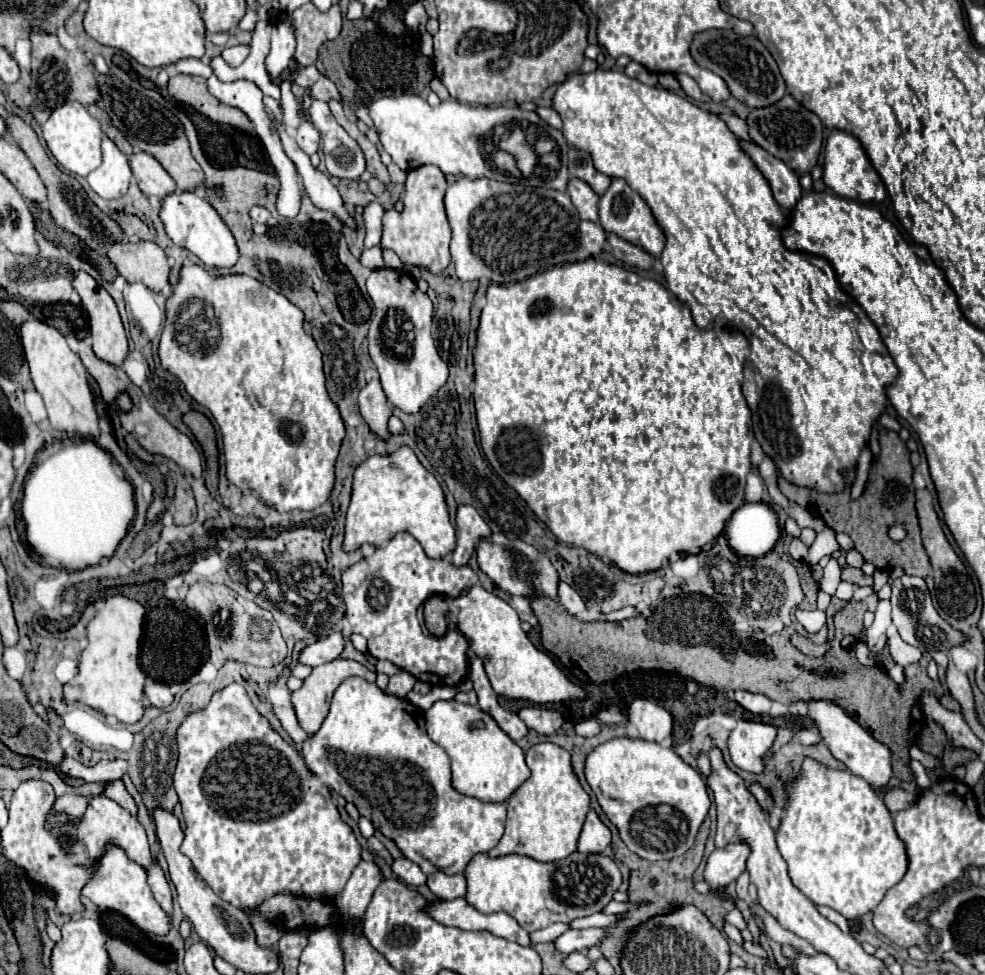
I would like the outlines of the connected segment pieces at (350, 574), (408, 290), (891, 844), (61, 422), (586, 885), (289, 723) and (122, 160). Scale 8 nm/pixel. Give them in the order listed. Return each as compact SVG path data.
M401 532L379 546L371 558L361 560L343 574L345 618L353 632L367 638L369 654L377 660L389 660L431 686L459 686L467 674L465 650L469 642L457 630L449 630L439 638L423 634L417 612L431 594L457 598L475 584L477 574L469 566L453 568L449 558L431 560L409 532Z
M379 268L367 278L367 292L375 304L375 316L369 326L369 354L379 370L381 386L389 402L403 412L419 412L429 396L447 380L447 364L439 358L433 336L433 304L427 294L419 292L415 280L403 270Z
M815 760L803 762L801 776L793 782L789 792L789 806L777 832L777 846L789 866L793 884L815 904L829 906L847 920L861 918L871 912L907 872L909 858L905 842L893 828L893 816L883 798L859 776L849 770L831 770Z
M29 318L21 324L21 342L25 350L25 358L31 370L31 380L37 392L43 396L49 422L55 430L67 434L81 434L83 438L97 438L97 412L93 404L93 396L87 384L87 370L81 364L79 356L67 346L61 332L45 322Z
M573 852L567 858L563 858L559 864L553 862L537 862L529 856L499 856L499 858L489 858L487 854L475 854L471 862L465 868L465 880L467 880L467 904L473 906L475 910L483 914L491 912L507 912L511 918L515 918L527 932L541 930L553 922L569 922L579 916L589 916L595 912L601 912L605 904L611 900L613 892L621 884L621 872L617 864L603 856L603 854L579 854Z
M273 706L273 714L279 718L281 726L285 728L285 732L293 738L295 744L301 744L301 740L307 738L307 732L297 724L295 712L291 708L283 708L283 706Z
M105 136L103 138L103 164L87 176L89 186L101 198L121 198L131 182L131 168L127 156Z

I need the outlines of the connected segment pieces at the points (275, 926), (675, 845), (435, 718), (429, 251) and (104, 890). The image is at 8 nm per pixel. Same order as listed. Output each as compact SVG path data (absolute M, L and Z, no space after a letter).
M229 684L223 690L215 692L211 702L197 712L187 714L187 718L183 720L183 724L177 730L177 746L179 746L179 758L177 758L177 766L175 766L175 774L173 774L173 786L177 790L179 802L183 806L183 818L185 818L185 840L181 846L181 852L193 862L195 870L199 872L199 876L213 888L213 892L217 892L217 896L221 896L223 900L227 900L229 904L233 904L235 908L243 910L255 930L257 936L257 944L263 948L275 948L279 938L283 936L285 928L283 922L279 918L267 918L263 916L257 908L271 896L275 894L291 894L291 896L299 896L299 898L313 898L313 900L327 900L327 898L335 898L343 888L345 882L349 880L353 868L361 862L361 846L353 834L353 830L341 820L337 806L333 804L331 798L331 790L325 788L305 766L305 760L301 758L301 754L287 744L271 726L269 722L255 710L255 706L251 704L245 688L241 684Z
M613 738L593 748L585 758L585 778L597 796L605 816L617 826L625 846L645 860L665 860L685 854L697 836L701 822L709 810L709 794L697 770L685 764L673 748L663 748L641 738Z
M457 700L435 702L425 712L427 734L451 758L453 786L461 794L475 796L487 802L505 802L529 778L523 750L497 726L497 722L477 706Z
M419 166L411 170L405 186L405 208L401 212L385 210L381 248L393 250L403 264L423 266L431 274L441 274L451 262L451 252L449 252L451 228L443 208L445 190L447 190L447 180L439 168Z
M107 842L105 852L95 860L93 868L95 868L93 874L89 876L89 880L85 882L85 886L81 890L83 896L87 896L99 908L109 908L109 910L115 910L115 912L127 916L143 932L167 934L171 922L165 916L165 912L161 910L161 906L155 902L153 894L149 892L147 870L143 866L139 866L137 862L133 862L119 844Z

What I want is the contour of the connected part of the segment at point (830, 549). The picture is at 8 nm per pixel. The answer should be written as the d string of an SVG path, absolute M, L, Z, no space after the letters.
M825 526L825 528L817 534L817 540L809 546L807 562L813 566L813 564L817 564L823 556L833 554L835 550L839 550L839 546L837 546L837 542L835 542L835 532L833 532L829 526Z

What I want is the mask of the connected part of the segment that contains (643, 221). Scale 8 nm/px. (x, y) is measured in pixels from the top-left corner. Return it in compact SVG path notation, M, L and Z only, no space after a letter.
M615 178L611 182L609 190L601 196L601 200L599 200L599 220L601 220L601 226L605 228L605 232L617 234L619 238L623 238L623 240L627 240L635 246L645 248L649 254L653 254L657 258L661 256L661 252L665 248L665 234L659 228L655 216L651 214L651 208L647 206L647 202L635 190L631 190L625 180Z

